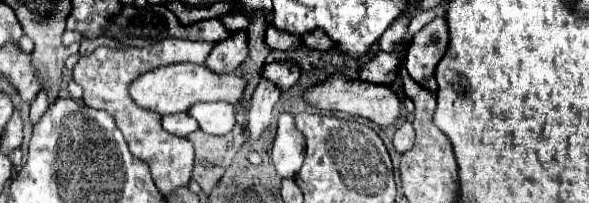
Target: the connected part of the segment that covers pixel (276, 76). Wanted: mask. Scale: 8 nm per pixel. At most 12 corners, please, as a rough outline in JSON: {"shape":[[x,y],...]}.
{"shape":[[286,60],[264,66],[264,78],[280,92],[298,82],[298,66]]}

